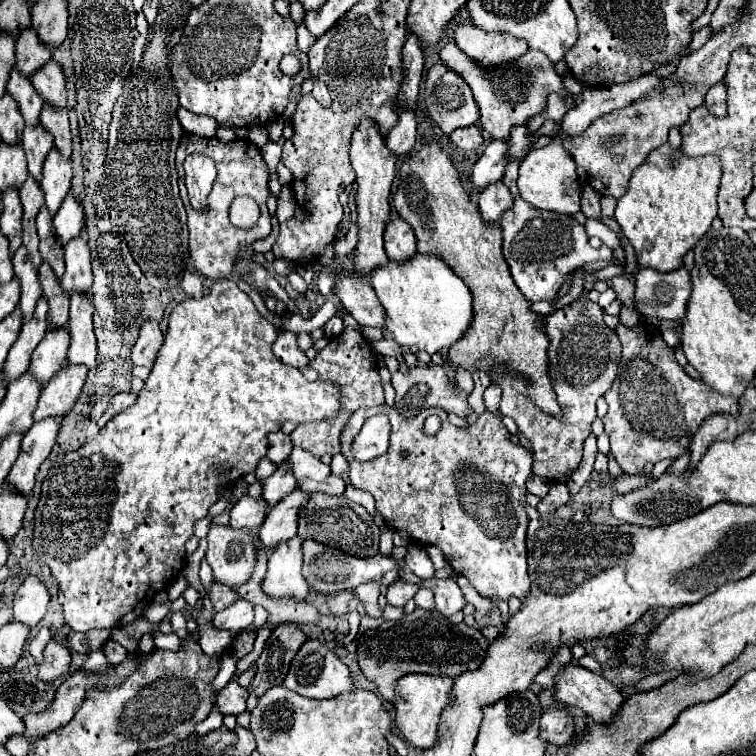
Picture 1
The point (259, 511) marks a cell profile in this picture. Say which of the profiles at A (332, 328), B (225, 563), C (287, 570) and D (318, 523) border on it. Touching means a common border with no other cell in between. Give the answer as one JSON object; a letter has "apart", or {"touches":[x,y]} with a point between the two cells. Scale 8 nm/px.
{"A":"apart","B":{"touches":[240,528]},"C":"apart","D":"apart"}

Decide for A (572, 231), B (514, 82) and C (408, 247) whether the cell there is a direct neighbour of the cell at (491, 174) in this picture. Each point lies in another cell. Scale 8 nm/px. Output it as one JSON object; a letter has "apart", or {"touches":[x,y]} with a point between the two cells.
{"A":"apart","B":{"touches":[499,139]},"C":"apart"}

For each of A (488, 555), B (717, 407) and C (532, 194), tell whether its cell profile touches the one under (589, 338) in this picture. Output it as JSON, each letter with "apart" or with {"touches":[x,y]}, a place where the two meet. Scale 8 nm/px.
{"A":{"touches":[532,463]},"B":{"touches":[619,361]},"C":"apart"}

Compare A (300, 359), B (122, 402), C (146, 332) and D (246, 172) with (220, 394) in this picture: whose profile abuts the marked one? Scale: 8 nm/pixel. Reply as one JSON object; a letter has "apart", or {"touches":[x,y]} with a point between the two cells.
{"A":{"touches":[279,358]},"B":{"touches":[120,412]},"C":{"touches":[158,350]},"D":{"touches":[220,279]}}

